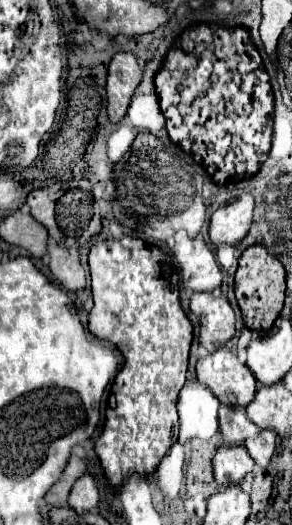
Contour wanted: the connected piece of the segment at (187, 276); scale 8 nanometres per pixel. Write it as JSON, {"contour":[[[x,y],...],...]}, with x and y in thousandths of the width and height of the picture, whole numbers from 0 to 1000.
{"contour":[[[613,438],[592,484],[620,507],[620,537],[640,552],[729,556],[757,545],[764,518],[695,453],[647,453],[634,438]]]}

